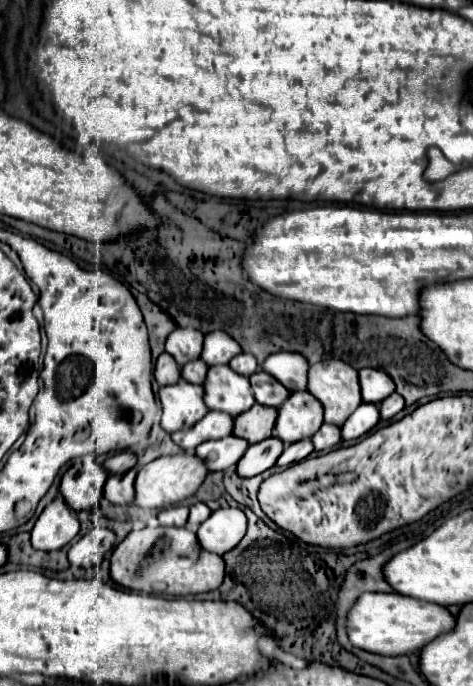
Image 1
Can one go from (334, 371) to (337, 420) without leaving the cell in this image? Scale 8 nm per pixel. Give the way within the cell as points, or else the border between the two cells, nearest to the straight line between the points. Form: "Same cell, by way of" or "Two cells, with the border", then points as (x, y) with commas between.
Same cell, by way of (331, 381), (340, 386), (343, 412)

